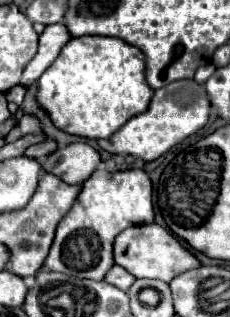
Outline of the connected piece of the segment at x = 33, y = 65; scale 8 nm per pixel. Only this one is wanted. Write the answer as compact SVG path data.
M63 22L45 26L43 34L39 34L39 52L27 64L27 68L21 76L21 86L29 86L33 80L37 80L53 64L55 56L61 52L61 48L69 40L71 40L71 34Z

